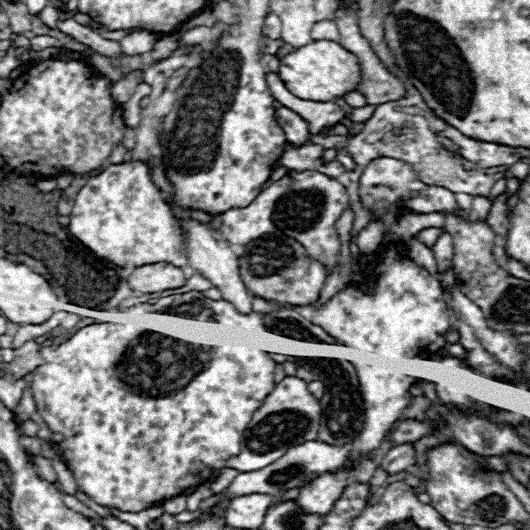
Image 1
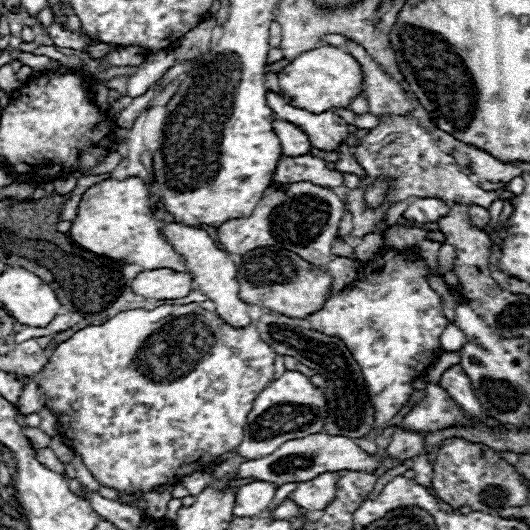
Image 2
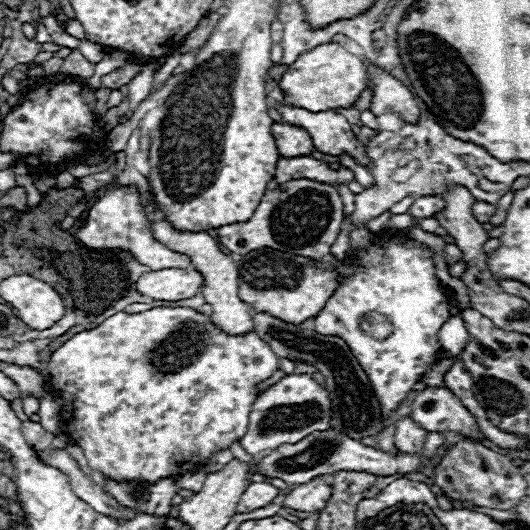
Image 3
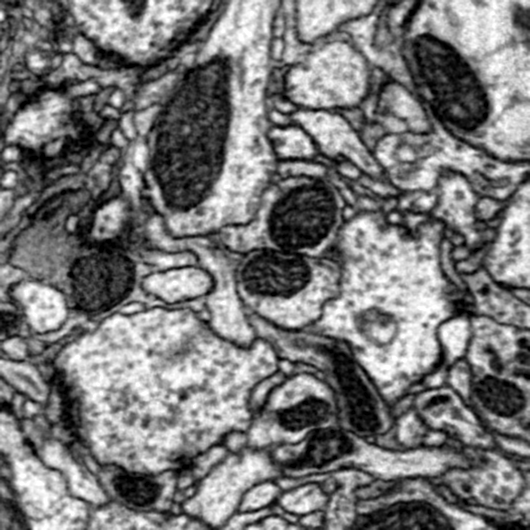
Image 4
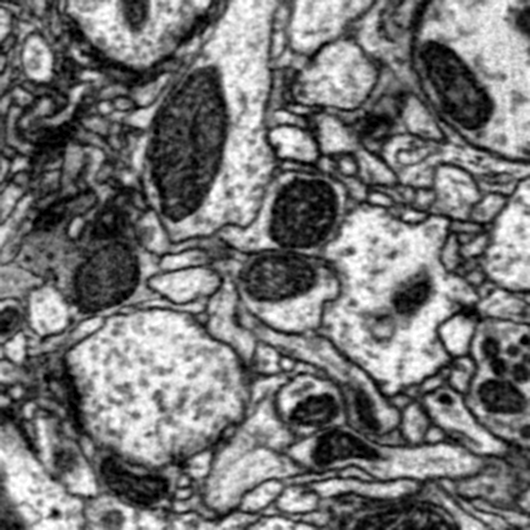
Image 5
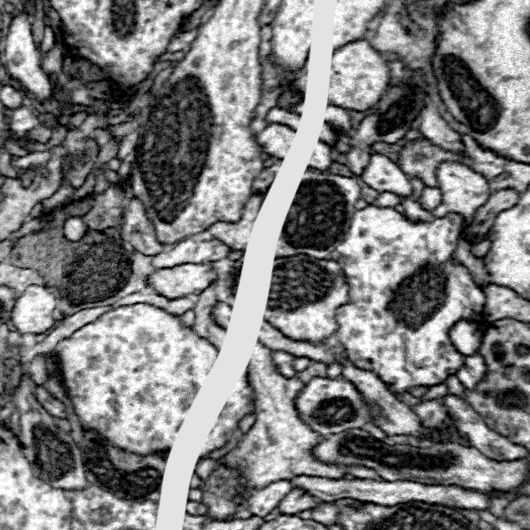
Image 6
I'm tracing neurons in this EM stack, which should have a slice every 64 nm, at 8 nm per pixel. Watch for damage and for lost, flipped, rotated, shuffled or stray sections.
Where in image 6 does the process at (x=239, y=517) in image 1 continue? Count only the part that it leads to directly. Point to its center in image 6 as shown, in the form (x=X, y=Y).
(x=261, y=503)

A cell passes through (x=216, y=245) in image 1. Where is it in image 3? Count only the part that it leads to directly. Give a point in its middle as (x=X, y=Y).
(x=230, y=314)

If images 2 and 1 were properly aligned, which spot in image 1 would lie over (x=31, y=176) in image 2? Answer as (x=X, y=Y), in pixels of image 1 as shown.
(x=33, y=166)

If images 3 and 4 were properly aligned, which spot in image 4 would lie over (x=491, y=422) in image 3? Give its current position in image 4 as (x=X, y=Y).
(x=491, y=422)

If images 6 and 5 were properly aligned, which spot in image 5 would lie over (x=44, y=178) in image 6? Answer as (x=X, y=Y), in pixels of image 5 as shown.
(x=49, y=179)

